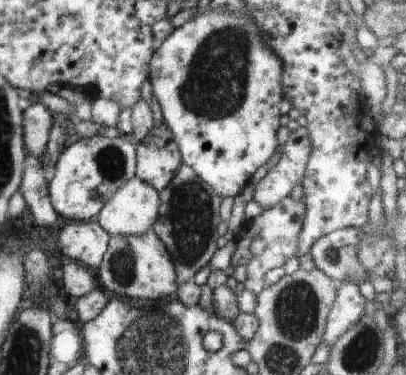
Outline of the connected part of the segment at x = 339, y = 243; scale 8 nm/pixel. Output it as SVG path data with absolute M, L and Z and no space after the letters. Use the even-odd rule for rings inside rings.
M336 230L314 242L310 253L317 269L337 282L361 285L370 279L366 268L358 262L361 230Z

